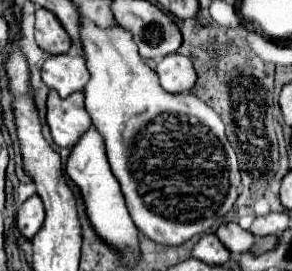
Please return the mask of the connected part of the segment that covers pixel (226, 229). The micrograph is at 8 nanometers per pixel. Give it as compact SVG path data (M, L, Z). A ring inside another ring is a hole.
M228 222L228 224L220 224L220 228L216 230L216 236L220 238L220 242L224 242L224 246L232 252L232 254L244 254L252 248L252 244L256 242L254 234L250 230L240 228L236 222Z

